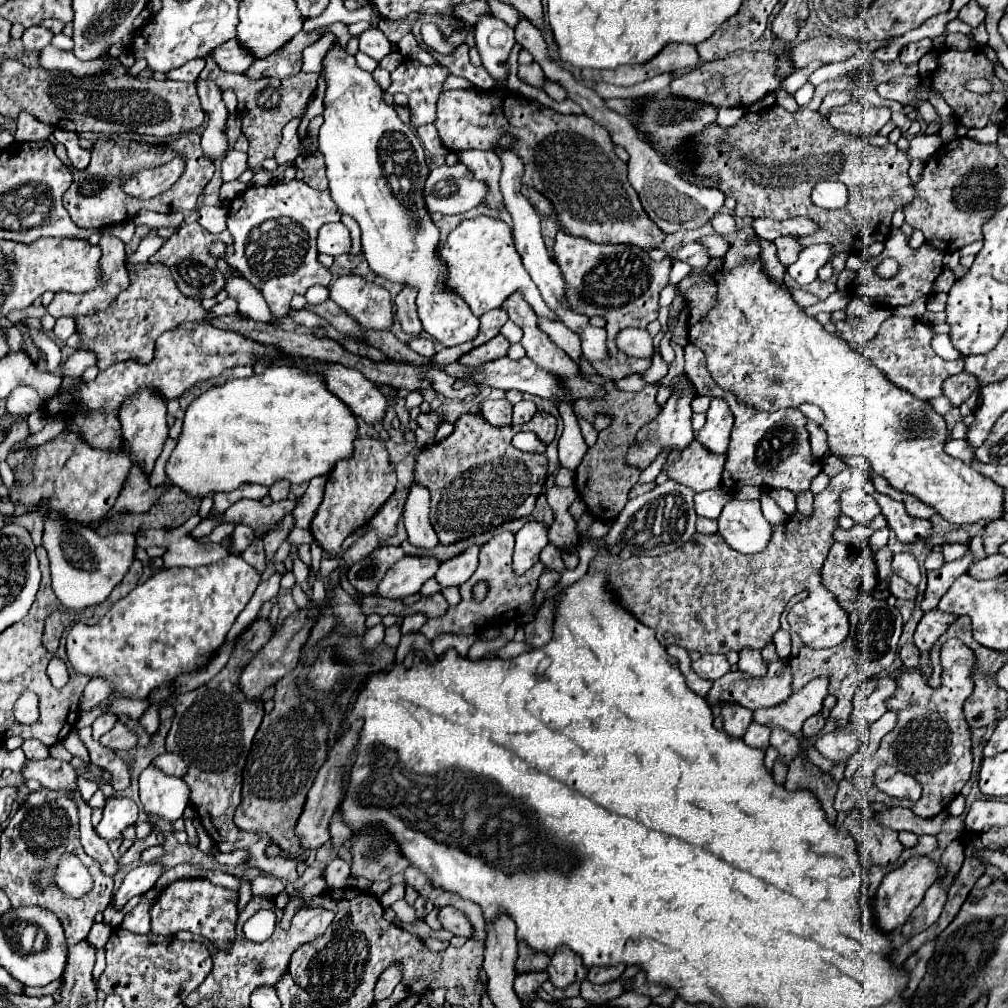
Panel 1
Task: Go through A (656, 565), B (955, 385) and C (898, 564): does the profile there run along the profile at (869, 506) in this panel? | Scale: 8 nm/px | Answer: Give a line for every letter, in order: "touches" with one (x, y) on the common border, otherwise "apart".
A: touches (838, 502)
B: apart
C: apart

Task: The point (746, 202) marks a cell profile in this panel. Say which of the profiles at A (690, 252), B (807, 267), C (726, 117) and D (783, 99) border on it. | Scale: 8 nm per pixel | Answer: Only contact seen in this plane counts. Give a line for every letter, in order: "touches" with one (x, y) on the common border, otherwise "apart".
A: apart
B: touches (820, 242)
C: touches (730, 126)
D: touches (785, 109)

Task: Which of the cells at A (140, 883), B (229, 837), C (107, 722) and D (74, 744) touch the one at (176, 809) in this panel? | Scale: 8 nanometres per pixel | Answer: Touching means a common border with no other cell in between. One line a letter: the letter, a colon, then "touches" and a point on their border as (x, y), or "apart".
A: apart
B: touches (189, 789)
C: apart
D: apart

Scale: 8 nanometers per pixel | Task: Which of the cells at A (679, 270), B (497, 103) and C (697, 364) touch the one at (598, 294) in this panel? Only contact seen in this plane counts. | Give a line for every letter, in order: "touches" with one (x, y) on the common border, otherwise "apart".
A: touches (669, 274)
B: touches (603, 243)
C: apart

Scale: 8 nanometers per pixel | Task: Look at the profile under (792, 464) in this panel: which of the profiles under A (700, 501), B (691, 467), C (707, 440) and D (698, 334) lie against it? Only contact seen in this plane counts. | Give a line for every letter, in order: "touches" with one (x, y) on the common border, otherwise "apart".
A: touches (727, 489)
B: touches (722, 469)
C: touches (730, 426)
D: touches (759, 410)

